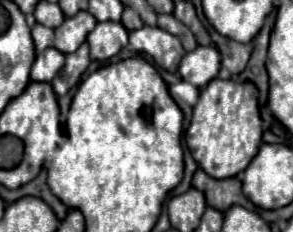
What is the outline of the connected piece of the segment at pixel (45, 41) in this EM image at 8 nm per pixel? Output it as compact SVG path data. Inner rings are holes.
M34 24L34 28L32 28L32 40L34 40L38 52L46 50L48 46L52 46L52 36L54 36L52 28L46 28L42 24Z

